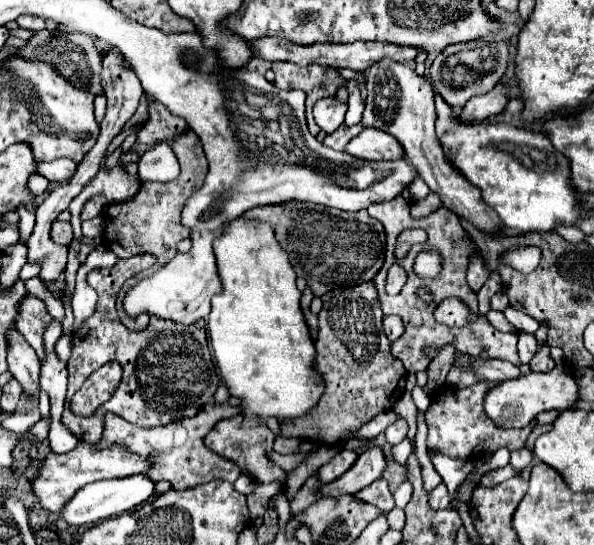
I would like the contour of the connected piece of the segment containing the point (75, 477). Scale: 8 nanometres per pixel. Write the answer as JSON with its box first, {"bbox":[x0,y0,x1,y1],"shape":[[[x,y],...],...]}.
{"bbox":[32,442,150,512],"shape":[[[78,442],[78,446],[68,452],[68,454],[50,454],[42,460],[42,466],[32,482],[32,490],[40,502],[40,508],[46,512],[58,512],[78,488],[96,482],[96,480],[108,480],[108,478],[124,478],[132,476],[138,472],[144,472],[150,468],[142,456],[130,456],[130,452],[122,452],[122,448],[106,448],[106,450],[96,450],[92,444]]]}

